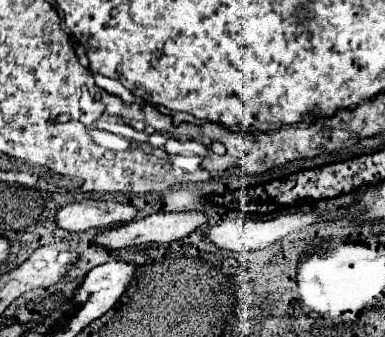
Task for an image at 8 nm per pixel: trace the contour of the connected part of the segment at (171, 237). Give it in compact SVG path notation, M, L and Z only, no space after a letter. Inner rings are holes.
M174 212L174 214L152 214L140 220L126 222L124 226L104 230L96 236L94 244L114 252L122 248L132 248L146 242L166 244L182 240L192 234L200 224L206 224L208 216L202 212Z

